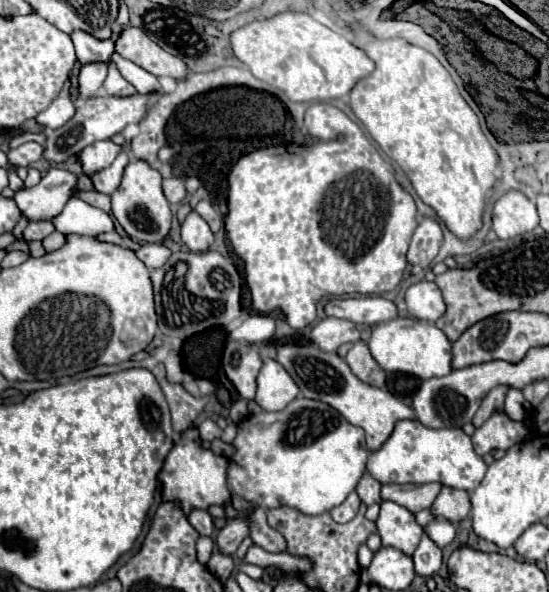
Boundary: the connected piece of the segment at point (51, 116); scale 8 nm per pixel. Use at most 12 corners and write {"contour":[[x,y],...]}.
{"contour":[[71,84],[35,122],[43,128],[65,126],[75,116]]}

